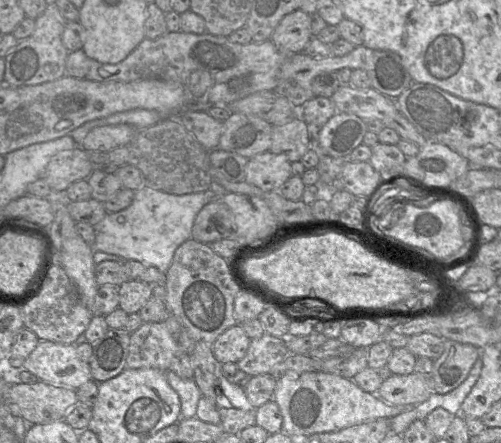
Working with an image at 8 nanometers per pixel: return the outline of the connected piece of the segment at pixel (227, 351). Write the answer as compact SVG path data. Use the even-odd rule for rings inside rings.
M235 324L224 331L214 342L212 351L221 364L237 363L247 353L251 339L247 336L241 324Z

